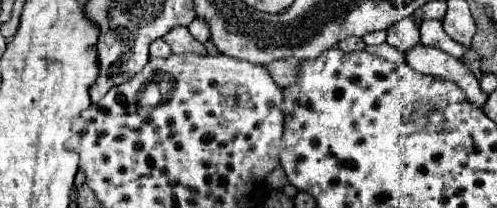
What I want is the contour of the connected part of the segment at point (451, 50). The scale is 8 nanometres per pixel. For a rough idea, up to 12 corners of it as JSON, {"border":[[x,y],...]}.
{"border":[[441,20],[421,22],[421,44],[437,46],[455,58],[465,46],[453,42]]}

